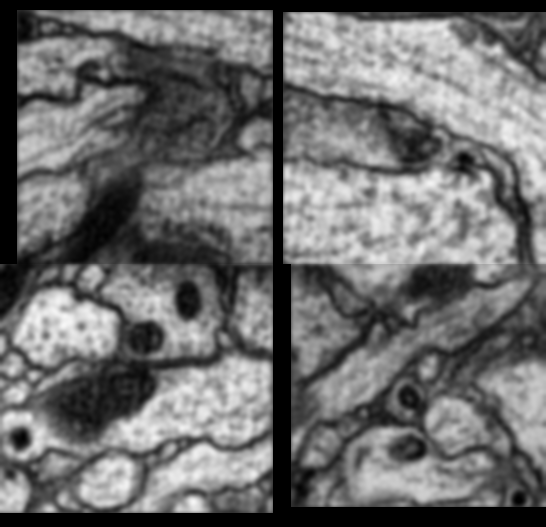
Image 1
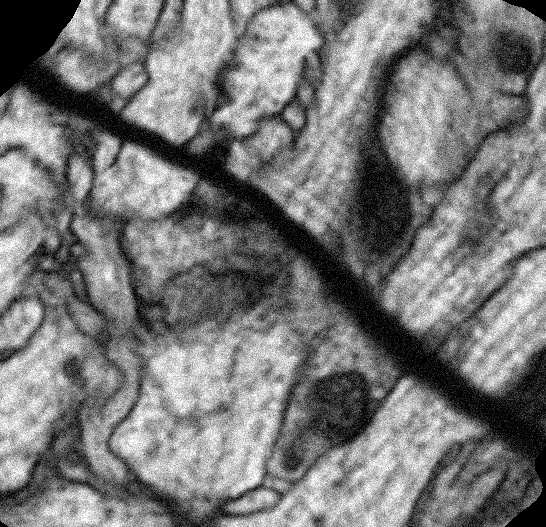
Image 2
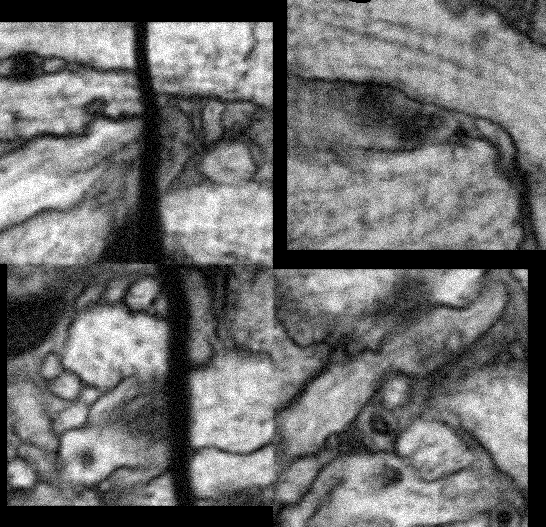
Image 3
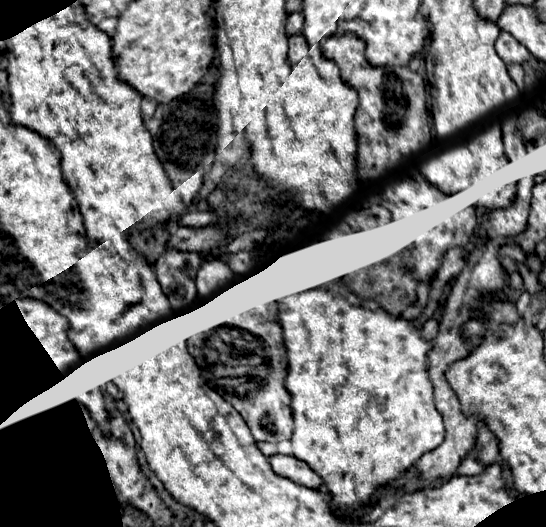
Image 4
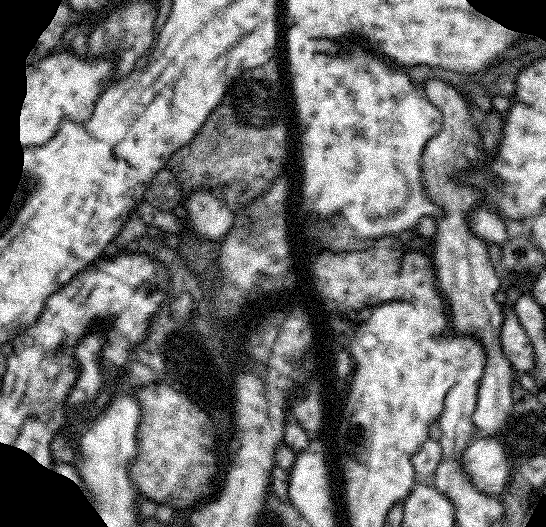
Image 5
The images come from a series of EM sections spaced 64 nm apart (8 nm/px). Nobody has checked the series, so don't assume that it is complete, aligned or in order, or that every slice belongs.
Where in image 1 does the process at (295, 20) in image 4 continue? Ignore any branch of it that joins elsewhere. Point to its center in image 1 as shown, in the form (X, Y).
(72, 266)

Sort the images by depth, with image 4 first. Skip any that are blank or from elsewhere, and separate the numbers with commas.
4, 2, 5, 3, 1

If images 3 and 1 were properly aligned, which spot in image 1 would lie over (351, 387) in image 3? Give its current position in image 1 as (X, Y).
(387, 358)

